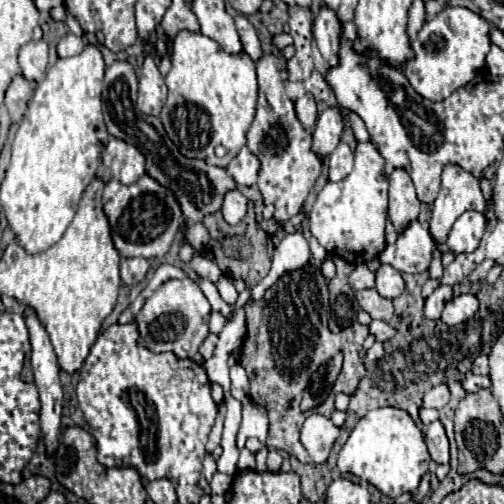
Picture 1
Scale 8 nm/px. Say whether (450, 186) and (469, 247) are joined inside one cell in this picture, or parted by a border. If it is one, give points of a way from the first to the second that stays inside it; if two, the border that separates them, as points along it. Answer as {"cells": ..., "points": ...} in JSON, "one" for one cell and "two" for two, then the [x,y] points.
{"cells":"two","points":[[444,247],[452,226],[465,211],[483,212]]}

